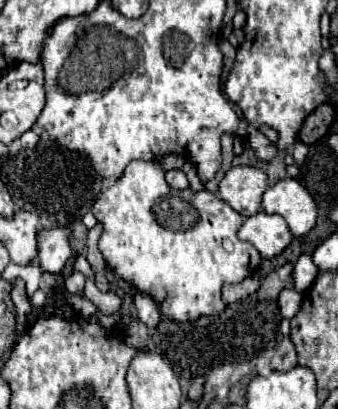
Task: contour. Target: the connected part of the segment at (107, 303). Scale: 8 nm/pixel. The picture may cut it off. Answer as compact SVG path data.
M86 279L82 295L88 297L102 313L110 315L110 313L118 313L118 309L120 309L120 299L112 291L108 291L108 293L98 291L98 287L96 287L96 283L92 279Z

